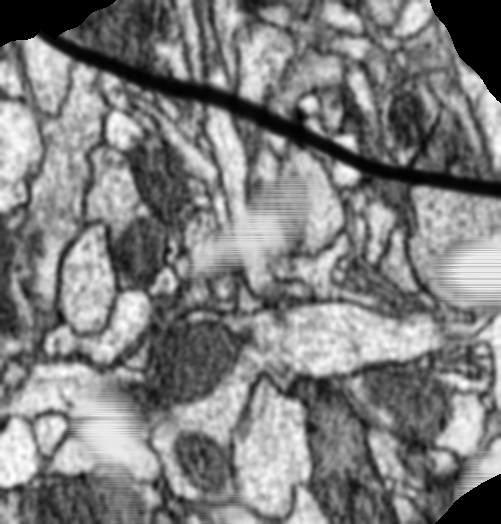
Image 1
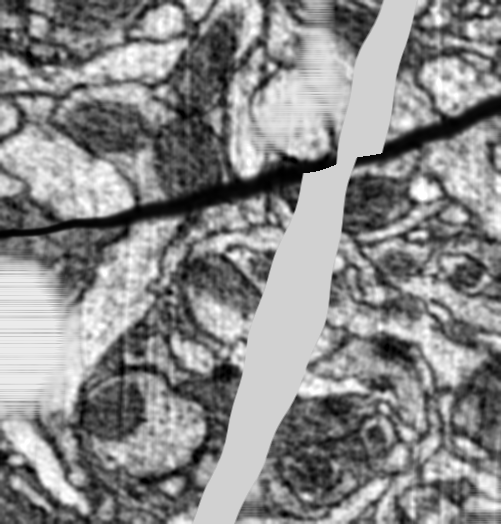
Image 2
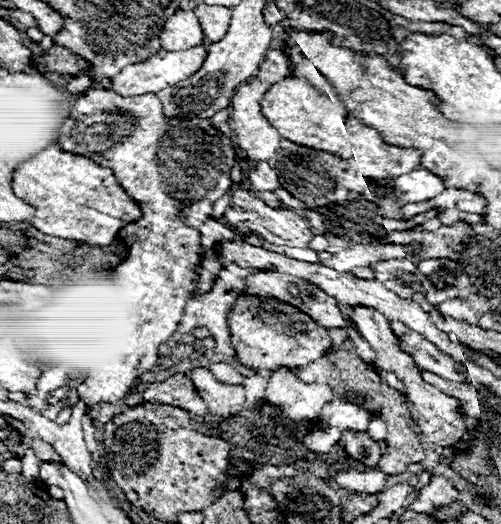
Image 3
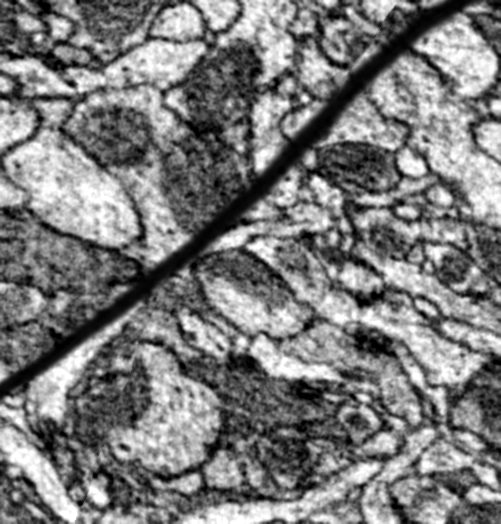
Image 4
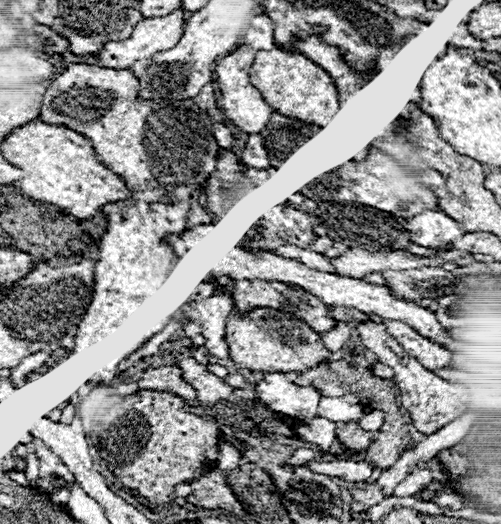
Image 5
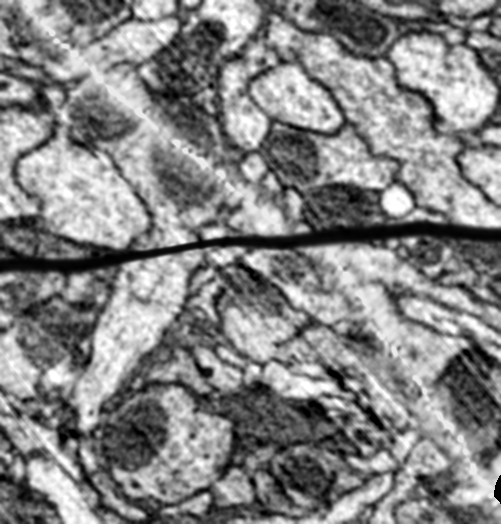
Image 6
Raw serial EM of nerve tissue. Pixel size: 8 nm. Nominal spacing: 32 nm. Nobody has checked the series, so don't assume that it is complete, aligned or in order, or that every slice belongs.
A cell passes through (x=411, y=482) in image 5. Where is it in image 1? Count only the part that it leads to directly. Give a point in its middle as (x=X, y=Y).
(x=347, y=19)

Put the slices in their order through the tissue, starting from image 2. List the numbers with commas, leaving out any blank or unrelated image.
2, 4, 6, 3, 1, 5

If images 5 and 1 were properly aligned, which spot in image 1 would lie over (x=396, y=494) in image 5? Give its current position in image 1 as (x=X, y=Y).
(x=364, y=31)

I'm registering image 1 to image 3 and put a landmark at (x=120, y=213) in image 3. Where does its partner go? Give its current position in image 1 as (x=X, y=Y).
(x=266, y=399)

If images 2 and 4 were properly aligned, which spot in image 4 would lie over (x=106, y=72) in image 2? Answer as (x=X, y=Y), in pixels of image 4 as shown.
(x=125, y=72)

